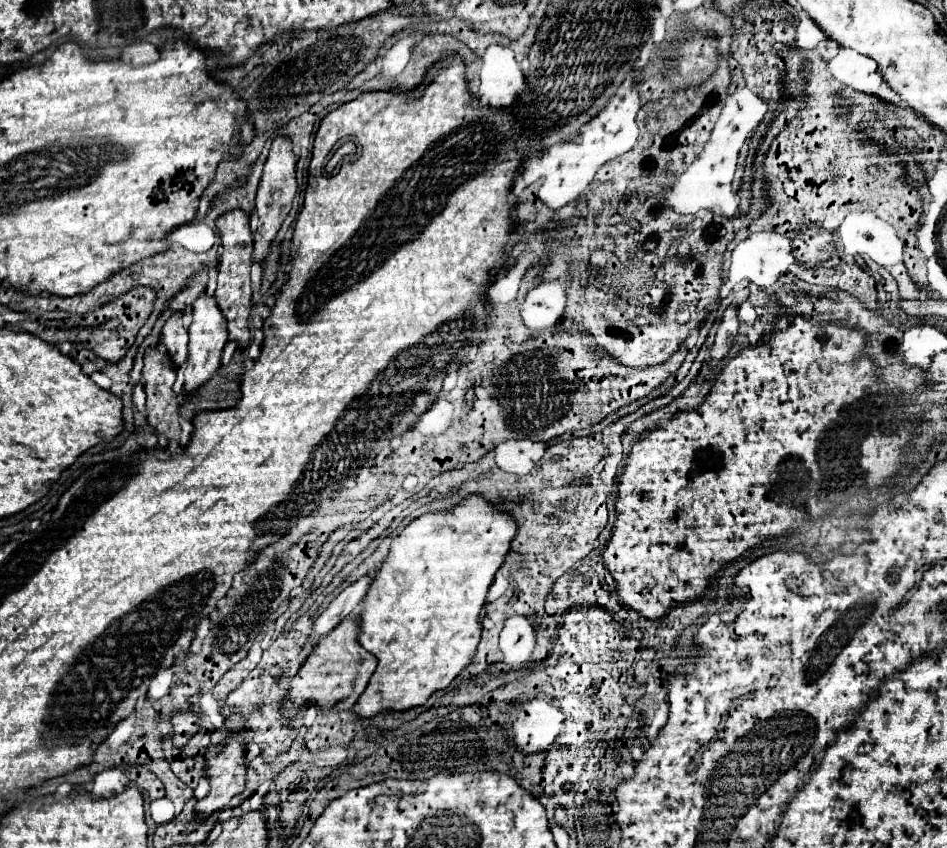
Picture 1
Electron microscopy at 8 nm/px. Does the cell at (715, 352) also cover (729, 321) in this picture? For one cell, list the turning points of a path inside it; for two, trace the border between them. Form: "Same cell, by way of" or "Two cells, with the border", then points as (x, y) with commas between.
Same cell, by way of (722, 336)

